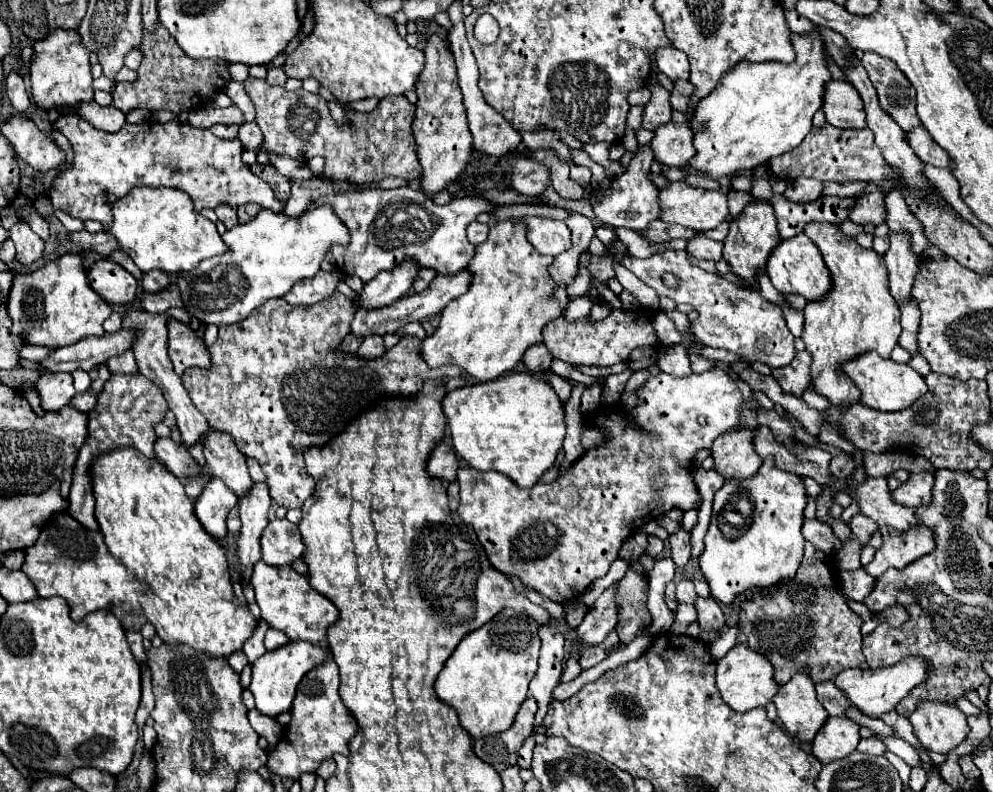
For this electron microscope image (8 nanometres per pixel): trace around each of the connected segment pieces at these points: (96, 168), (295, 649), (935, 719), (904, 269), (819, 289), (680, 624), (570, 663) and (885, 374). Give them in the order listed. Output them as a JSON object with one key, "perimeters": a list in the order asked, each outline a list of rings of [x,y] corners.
{"perimeters":[[[[59,116],[55,126],[69,138],[75,162],[69,172],[55,178],[49,192],[53,208],[79,220],[99,220],[107,228],[113,222],[111,204],[123,198],[133,186],[167,186],[183,190],[191,196],[197,212],[217,208],[219,204],[243,206],[249,202],[261,208],[283,212],[285,200],[279,200],[271,186],[255,176],[241,155],[243,145],[237,138],[223,140],[209,130],[193,128],[179,122],[143,122],[127,124],[119,132],[109,134],[93,128],[85,118]]],[[[297,640],[297,642],[287,642],[281,648],[275,650],[267,650],[261,658],[257,658],[251,666],[253,666],[253,680],[249,690],[255,696],[255,704],[257,710],[275,718],[283,712],[289,712],[293,698],[295,698],[295,690],[297,684],[301,682],[301,678],[311,670],[317,668],[319,664],[323,664],[329,658],[329,648],[325,642],[319,644],[311,644],[307,640]]],[[[923,702],[911,716],[913,734],[929,752],[949,754],[969,734],[967,716],[951,704]]],[[[905,232],[889,234],[891,248],[883,256],[883,262],[889,270],[889,292],[897,304],[911,300],[911,286],[917,276],[919,258],[909,246],[909,236]]],[[[797,234],[789,240],[779,242],[779,246],[769,256],[767,274],[781,294],[797,294],[803,296],[807,302],[823,300],[825,294],[831,290],[831,274],[823,262],[823,256],[805,234]]],[[[679,604],[675,612],[675,622],[673,622],[673,632],[671,634],[685,634],[687,626],[697,620],[697,610],[695,606],[689,604]]],[[[574,650],[570,653],[570,657],[567,660],[566,669],[561,676],[561,682],[569,682],[576,678],[581,672],[582,668],[580,667],[579,661],[580,652],[578,650]]],[[[867,352],[853,362],[843,366],[845,374],[859,386],[861,404],[881,410],[881,412],[899,412],[911,406],[927,392],[927,384],[921,374],[917,374],[909,364],[897,364],[893,360],[883,360],[877,352]]]]}

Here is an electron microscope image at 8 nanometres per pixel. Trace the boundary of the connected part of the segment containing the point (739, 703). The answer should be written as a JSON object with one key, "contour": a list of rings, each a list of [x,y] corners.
{"contour":[[[737,644],[727,652],[725,658],[717,662],[717,688],[723,702],[735,712],[749,712],[759,706],[767,706],[777,694],[779,686],[773,680],[773,666],[763,654],[749,650],[745,644]]]}

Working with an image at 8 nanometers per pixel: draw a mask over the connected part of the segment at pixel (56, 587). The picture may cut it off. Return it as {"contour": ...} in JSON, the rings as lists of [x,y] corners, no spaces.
{"contour":[[[67,512],[55,514],[47,526],[43,526],[37,542],[27,546],[25,562],[21,572],[35,584],[39,596],[61,596],[71,610],[71,618],[81,622],[87,614],[95,610],[111,610],[123,624],[123,628],[139,630],[147,620],[141,610],[137,610],[137,596],[145,592],[143,582],[139,582],[119,558],[111,556],[101,532],[91,532],[83,528]]]}

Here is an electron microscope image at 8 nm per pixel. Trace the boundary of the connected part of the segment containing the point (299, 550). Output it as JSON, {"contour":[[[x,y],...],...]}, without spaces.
{"contour":[[[285,518],[271,520],[263,530],[259,544],[261,544],[263,562],[269,566],[289,566],[305,552],[299,528]]]}

